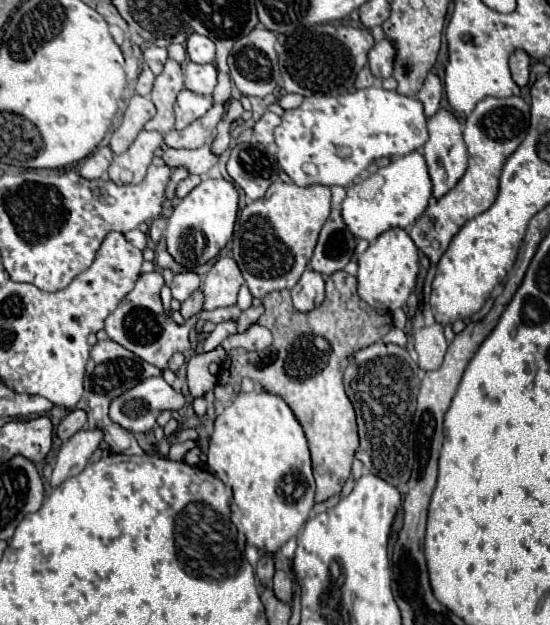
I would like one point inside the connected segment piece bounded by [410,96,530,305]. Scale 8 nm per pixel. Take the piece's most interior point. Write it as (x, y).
(494, 130)

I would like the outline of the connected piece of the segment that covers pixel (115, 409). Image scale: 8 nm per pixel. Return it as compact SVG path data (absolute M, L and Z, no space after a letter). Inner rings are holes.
M162 376L148 378L110 402L110 420L130 432L150 432L164 410L180 410L184 396Z

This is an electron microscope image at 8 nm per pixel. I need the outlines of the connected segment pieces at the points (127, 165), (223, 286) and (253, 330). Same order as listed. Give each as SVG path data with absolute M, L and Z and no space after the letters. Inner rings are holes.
M142 130L134 144L112 160L108 176L116 184L138 184L144 180L146 170L154 158L158 146L164 144L164 136L160 132Z
M228 256L218 258L216 264L212 266L212 270L206 274L202 308L216 310L216 308L234 306L242 284L244 284L244 278L242 278L238 264Z
M252 324L244 334L234 334L222 342L222 348L226 352L234 348L246 348L246 350L264 350L272 344L272 334L268 328L262 328L258 324Z

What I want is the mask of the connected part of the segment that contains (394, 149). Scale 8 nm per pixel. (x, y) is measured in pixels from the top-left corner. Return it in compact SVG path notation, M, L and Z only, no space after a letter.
M370 86L340 96L308 96L298 108L284 112L282 124L276 128L274 134L278 144L278 154L276 154L278 164L292 178L296 186L322 184L322 186L342 186L342 188L348 188L348 184L352 184L354 178L360 176L378 158L406 156L422 148L424 142L428 140L422 102L418 98L384 90L382 86Z

